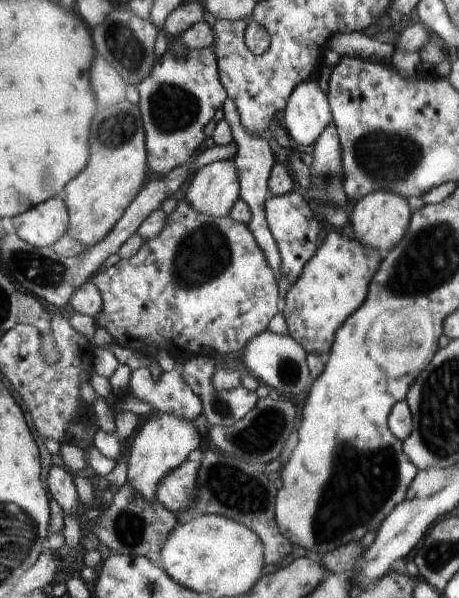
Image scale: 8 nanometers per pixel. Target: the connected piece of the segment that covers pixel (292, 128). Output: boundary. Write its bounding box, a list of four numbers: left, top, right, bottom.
[280,79,332,145]

